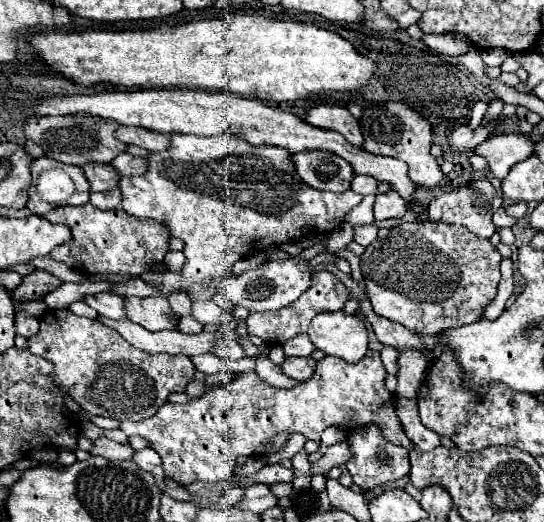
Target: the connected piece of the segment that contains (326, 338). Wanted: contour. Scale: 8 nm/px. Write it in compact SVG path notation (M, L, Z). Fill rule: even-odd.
M342 310L316 314L310 322L308 336L318 350L346 362L358 362L368 350L364 322L354 314L344 314Z

